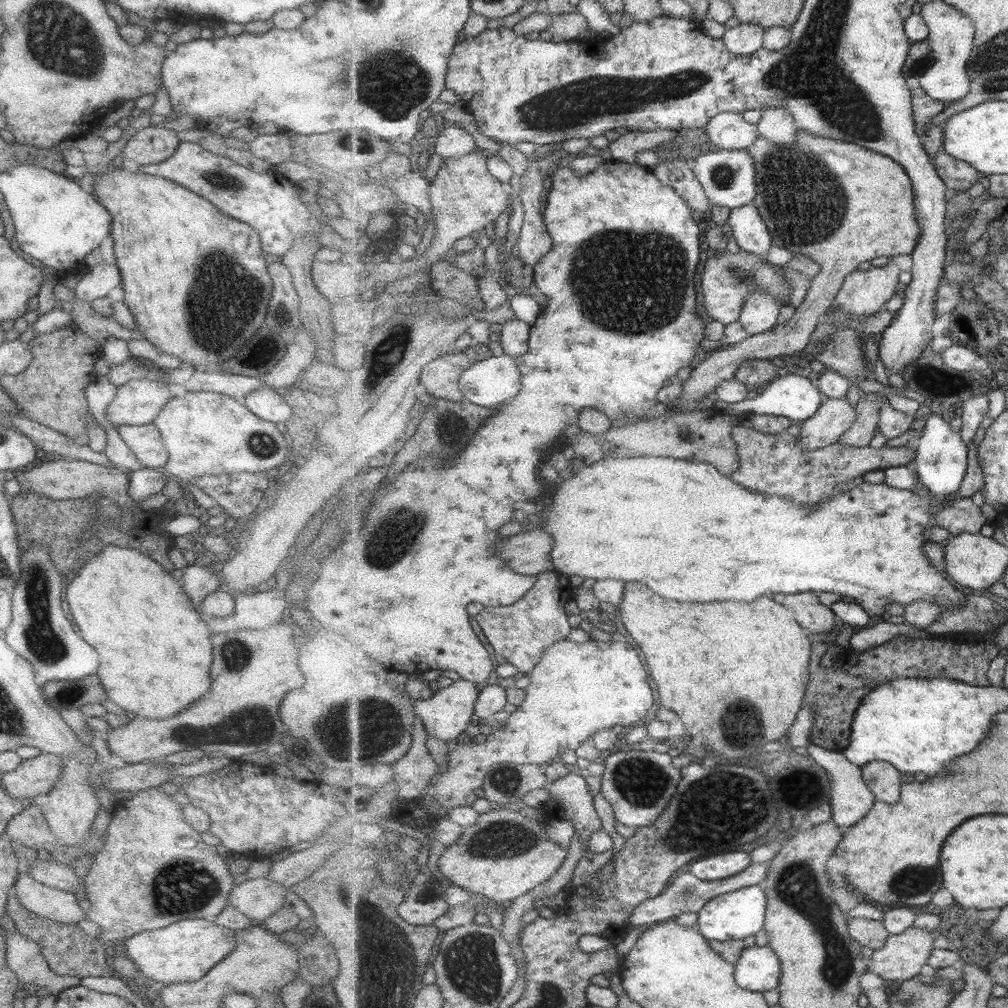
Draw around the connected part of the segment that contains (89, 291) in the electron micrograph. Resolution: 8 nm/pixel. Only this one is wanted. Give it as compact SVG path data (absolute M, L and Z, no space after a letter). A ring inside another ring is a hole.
M114 259L89 269L88 273L78 281L74 291L75 300L92 302L96 298L108 296L112 288L121 286L122 275Z

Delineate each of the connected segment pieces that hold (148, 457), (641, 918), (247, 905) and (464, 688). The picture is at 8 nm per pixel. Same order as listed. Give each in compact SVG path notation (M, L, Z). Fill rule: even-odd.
M152 422L142 426L117 427L122 440L146 467L158 468L168 462L169 454L158 427Z
M752 863L752 866L743 873L726 878L726 880L707 881L698 878L698 876L690 870L675 879L673 883L668 886L668 890L660 896L647 900L642 903L642 905L638 905L637 911L632 914L632 918L630 918L630 922L628 922L629 927L635 928L635 926L644 926L644 924L651 927L670 919L676 919L680 914L684 914L684 912L699 913L701 910L704 910L704 907L706 907L712 899L718 896L733 893L737 890L748 888L749 886L761 885L762 882L768 878L768 874L770 874L770 864L764 863Z
M268 876L248 879L235 884L228 895L228 903L246 914L254 923L263 925L272 913L284 906L288 890L288 887L280 886Z
M464 678L454 682L449 688L442 689L428 700L417 700L417 714L424 719L430 736L436 736L449 744L456 742L460 734L466 732L468 724L476 716L477 703L481 697L476 682L470 682Z

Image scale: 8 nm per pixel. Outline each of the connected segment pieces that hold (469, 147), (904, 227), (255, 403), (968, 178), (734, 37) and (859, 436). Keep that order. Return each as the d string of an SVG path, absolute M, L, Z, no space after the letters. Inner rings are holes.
M446 123L446 128L441 131L436 153L444 160L463 158L468 154L478 151L476 140L469 130L463 129L455 123Z
M798 132L799 140L795 144L775 144L766 138L759 140L745 150L753 155L758 167L758 196L755 204L774 235L774 244L783 246L813 258L822 265L822 272L813 279L812 289L804 304L797 309L794 318L785 326L748 337L729 347L720 347L693 370L691 377L684 382L682 396L671 405L674 410L693 410L708 394L717 392L718 386L726 380L736 378L742 364L750 360L777 360L783 355L797 355L808 344L812 334L818 330L824 316L836 303L838 295L844 290L848 275L858 271L860 264L876 260L880 256L900 256L914 254L922 236L922 226L917 215L916 192L912 177L902 163L892 158L867 150L855 143L838 142L832 138L818 138L808 132Z
M256 386L246 395L245 402L256 416L273 423L285 422L292 416L292 408L284 401L282 391Z
M945 147L937 155L935 165L947 186L956 191L968 191L980 181L980 171L974 165L951 156Z
M741 23L727 29L722 38L728 49L738 55L752 55L765 46L768 29L754 23Z
M868 396L859 401L858 412L860 412L860 420L841 440L842 444L854 446L854 448L870 446L872 440L876 438L876 433L880 431L882 420L880 402L874 402Z

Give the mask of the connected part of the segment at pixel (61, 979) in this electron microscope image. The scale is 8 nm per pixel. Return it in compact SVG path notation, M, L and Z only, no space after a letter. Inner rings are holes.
M3 929L2 931L6 939L8 968L16 973L19 980L26 984L36 984L39 988L46 988L53 995L71 986L80 985L80 972L60 975L52 971L37 942L18 934L17 930L11 932Z

